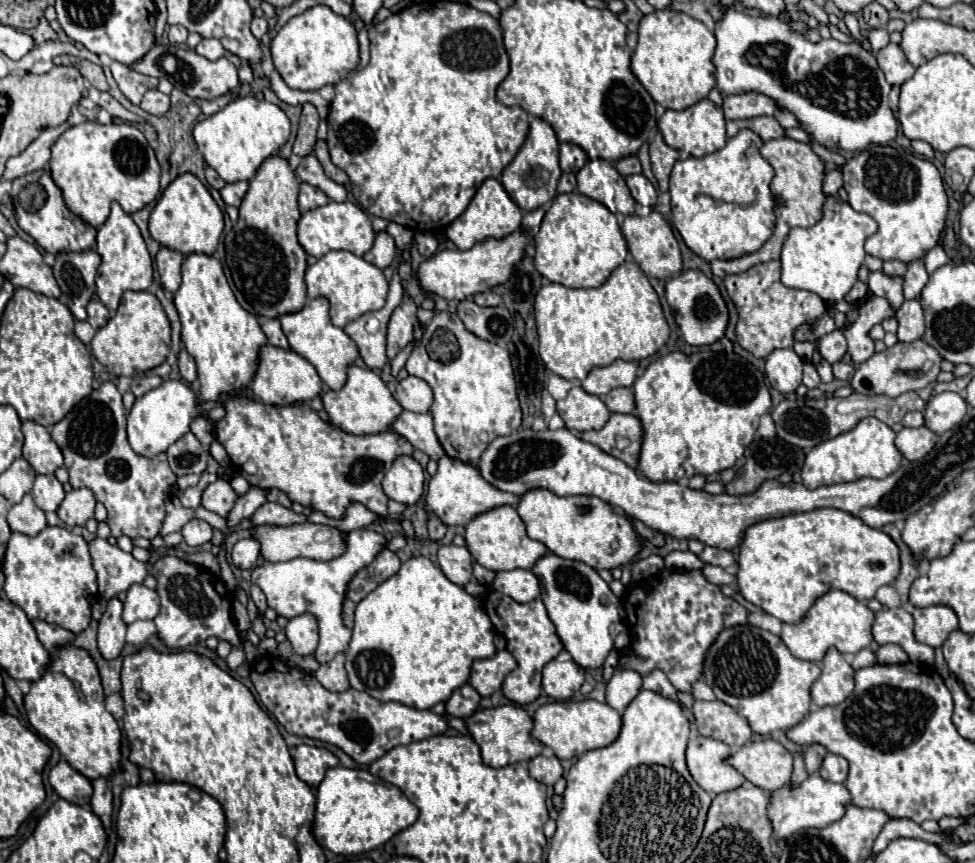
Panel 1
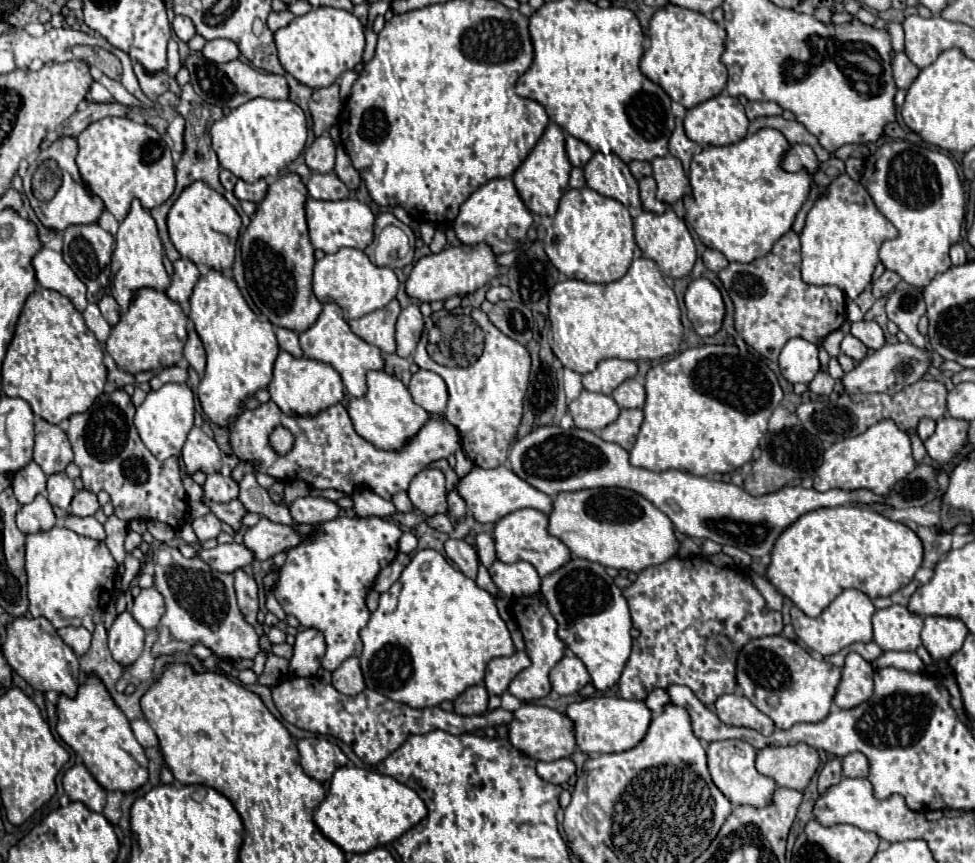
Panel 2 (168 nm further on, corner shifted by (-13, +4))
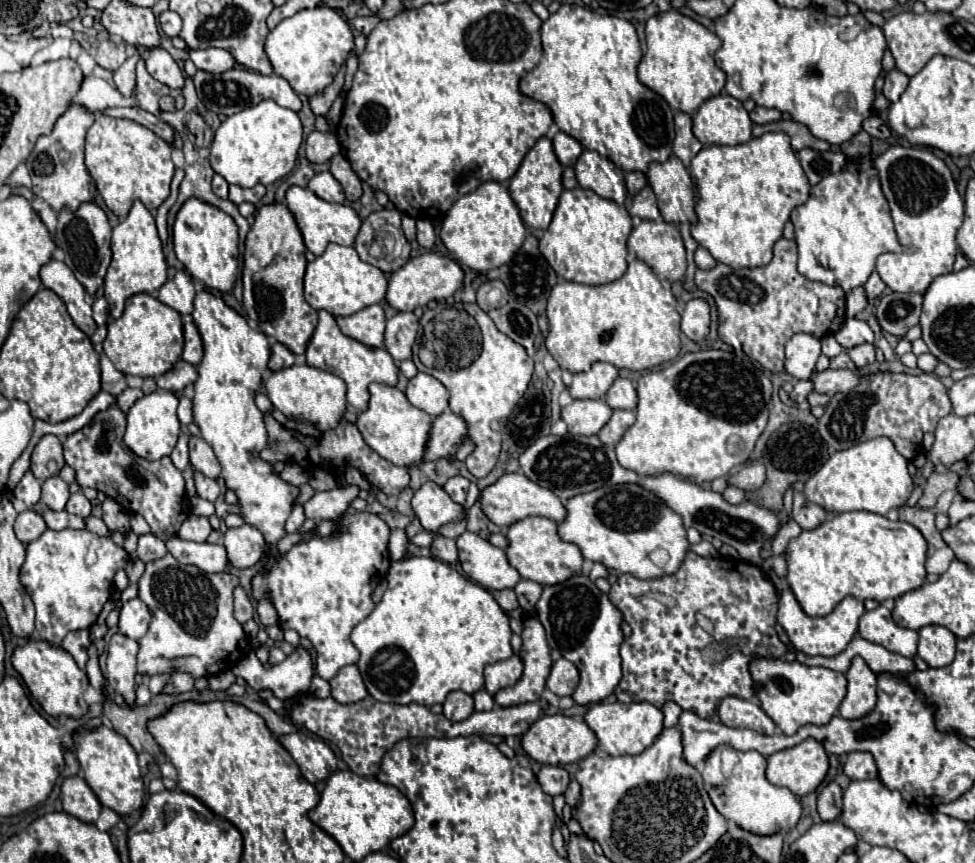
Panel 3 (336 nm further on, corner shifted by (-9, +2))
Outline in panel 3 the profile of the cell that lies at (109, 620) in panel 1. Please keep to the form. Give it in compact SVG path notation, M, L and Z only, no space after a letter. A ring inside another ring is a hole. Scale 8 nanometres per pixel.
M113 633L109 639L109 657L107 657L107 683L109 689L115 693L121 693L129 705L133 705L135 699L135 663L137 663L137 651L139 643L121 635Z

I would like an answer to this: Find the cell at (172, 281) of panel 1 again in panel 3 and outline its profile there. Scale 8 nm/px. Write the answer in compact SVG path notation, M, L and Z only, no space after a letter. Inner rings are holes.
M169 267L169 279L159 289L159 301L173 307L181 315L187 315L193 311L193 297L195 297L195 285L187 271Z

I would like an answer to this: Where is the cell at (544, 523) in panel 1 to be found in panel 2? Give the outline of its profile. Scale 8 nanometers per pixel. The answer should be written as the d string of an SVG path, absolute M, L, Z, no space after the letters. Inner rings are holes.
M615 487L557 495L549 515L549 533L561 539L575 557L635 573L665 563L679 549L675 525L663 511L643 495Z

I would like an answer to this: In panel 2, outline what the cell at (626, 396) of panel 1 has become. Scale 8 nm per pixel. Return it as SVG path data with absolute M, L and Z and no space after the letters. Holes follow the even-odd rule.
M627 379L613 391L613 399L621 409L641 409L645 403L645 387L637 379Z

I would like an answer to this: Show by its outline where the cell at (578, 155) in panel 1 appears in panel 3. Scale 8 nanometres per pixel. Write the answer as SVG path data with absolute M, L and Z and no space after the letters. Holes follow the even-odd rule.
M559 131L555 137L553 137L553 149L557 153L557 159L563 167L573 167L577 157L583 153L583 147L579 141L575 141L573 137L565 135L563 131Z

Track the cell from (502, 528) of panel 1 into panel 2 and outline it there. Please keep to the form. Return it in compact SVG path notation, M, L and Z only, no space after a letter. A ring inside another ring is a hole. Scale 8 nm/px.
M519 509L495 523L495 549L497 549L497 559L503 563L517 563L517 561L527 561L531 563L539 577L551 575L553 571L561 569L569 559L571 551L567 545L563 545L557 537L549 535L547 531L547 515L537 511L537 509Z

